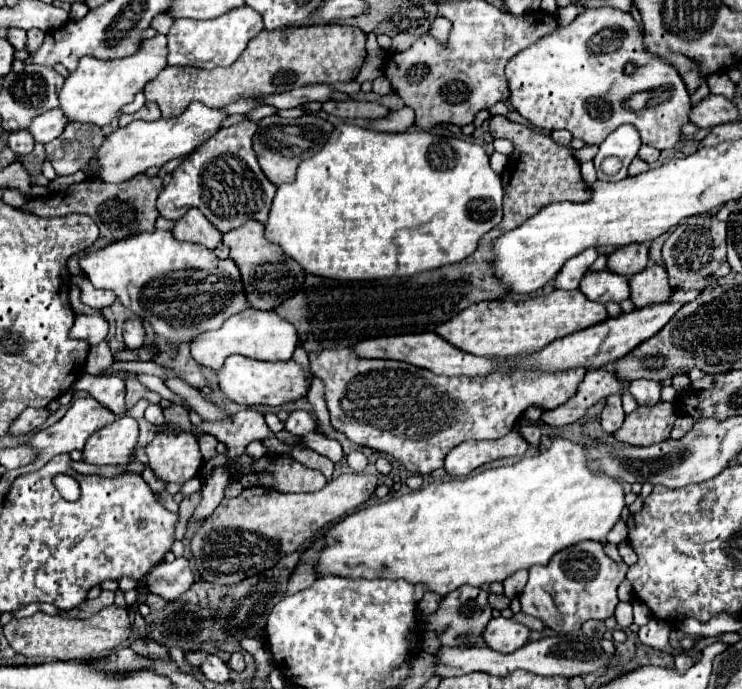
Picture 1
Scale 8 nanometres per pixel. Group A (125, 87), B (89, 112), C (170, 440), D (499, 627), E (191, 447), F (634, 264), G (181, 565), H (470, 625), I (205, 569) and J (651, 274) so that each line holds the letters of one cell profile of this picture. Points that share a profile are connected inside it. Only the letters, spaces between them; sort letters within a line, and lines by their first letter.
A B
C E
D
F
G
H
I
J

